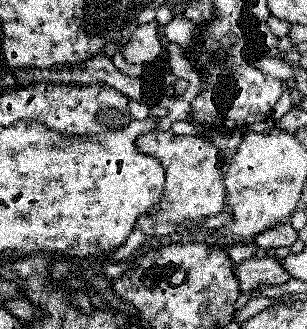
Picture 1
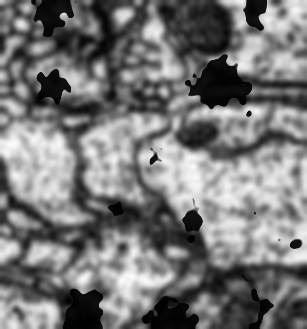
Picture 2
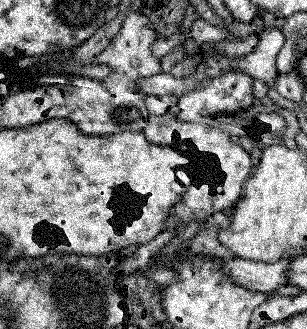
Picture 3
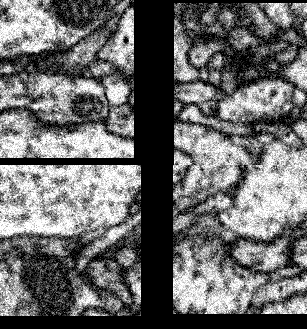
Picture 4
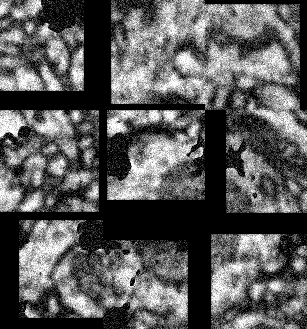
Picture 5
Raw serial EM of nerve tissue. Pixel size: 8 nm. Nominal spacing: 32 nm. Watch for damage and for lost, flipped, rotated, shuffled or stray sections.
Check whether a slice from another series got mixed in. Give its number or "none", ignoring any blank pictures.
5

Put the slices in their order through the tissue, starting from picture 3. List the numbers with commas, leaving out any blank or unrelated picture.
3, 4, 2, 1

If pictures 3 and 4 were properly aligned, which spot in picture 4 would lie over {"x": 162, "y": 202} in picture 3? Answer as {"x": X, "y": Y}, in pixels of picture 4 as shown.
{"x": 130, "y": 185}

